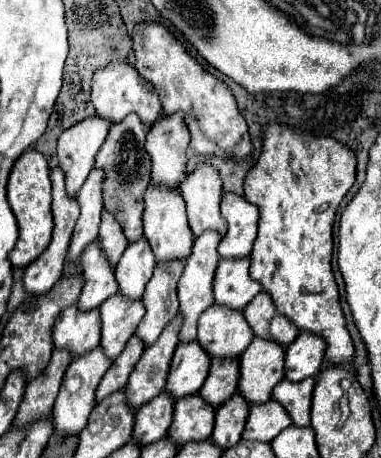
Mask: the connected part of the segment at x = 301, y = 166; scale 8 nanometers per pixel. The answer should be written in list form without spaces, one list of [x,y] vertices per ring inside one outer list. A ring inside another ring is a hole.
[[[269,122],[263,128],[263,150],[257,164],[245,176],[245,198],[259,208],[259,234],[251,252],[251,278],[261,282],[263,290],[273,296],[277,310],[287,316],[301,332],[313,332],[325,338],[329,364],[349,362],[353,342],[345,326],[339,304],[339,290],[331,270],[333,256],[333,220],[345,194],[355,184],[355,154],[341,142],[325,136],[313,136],[285,122]]]

